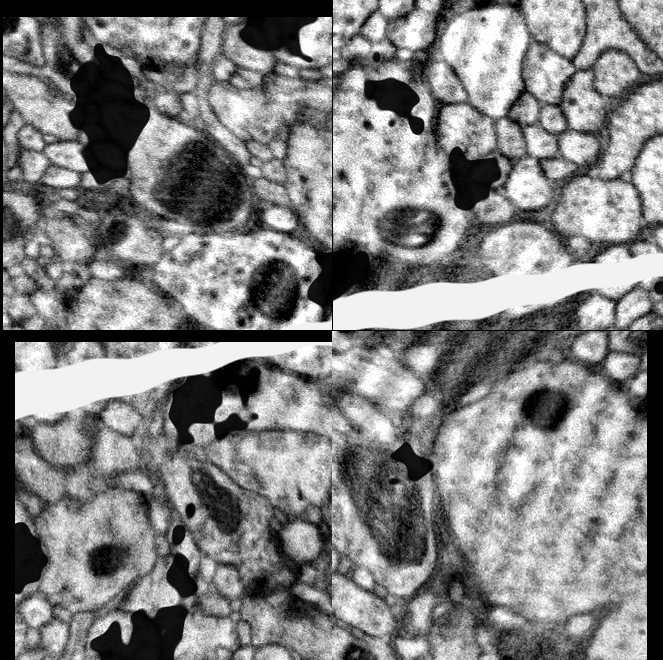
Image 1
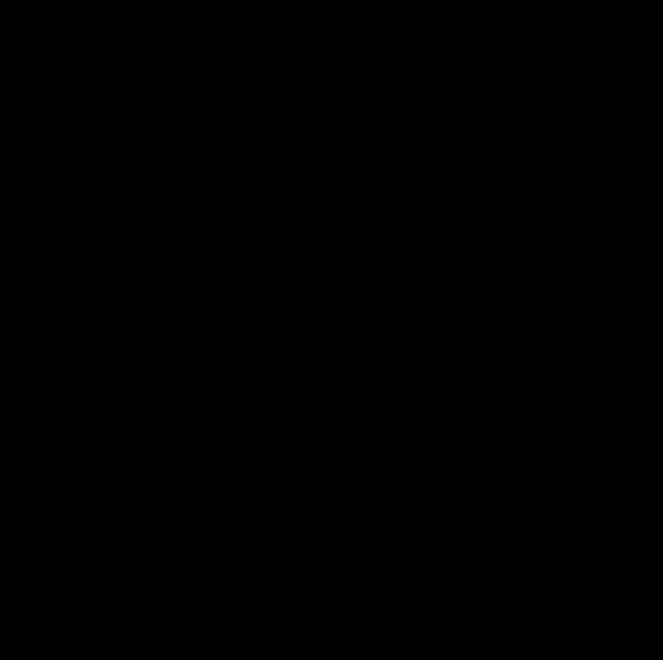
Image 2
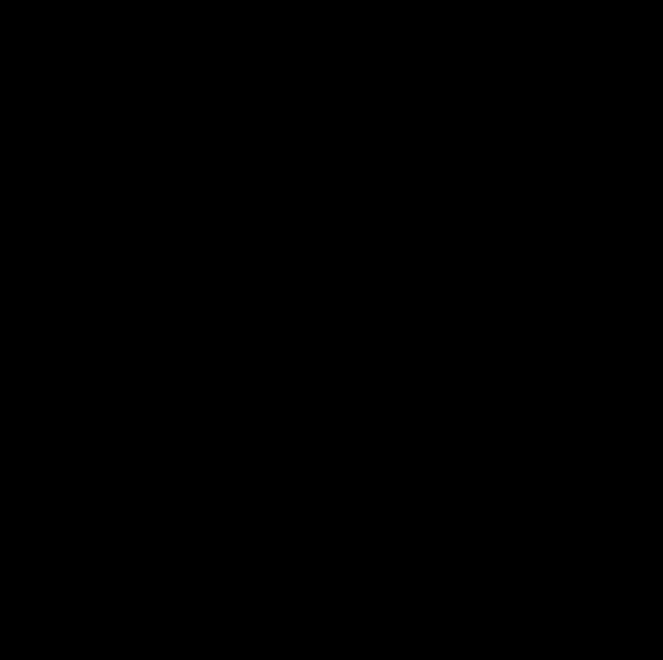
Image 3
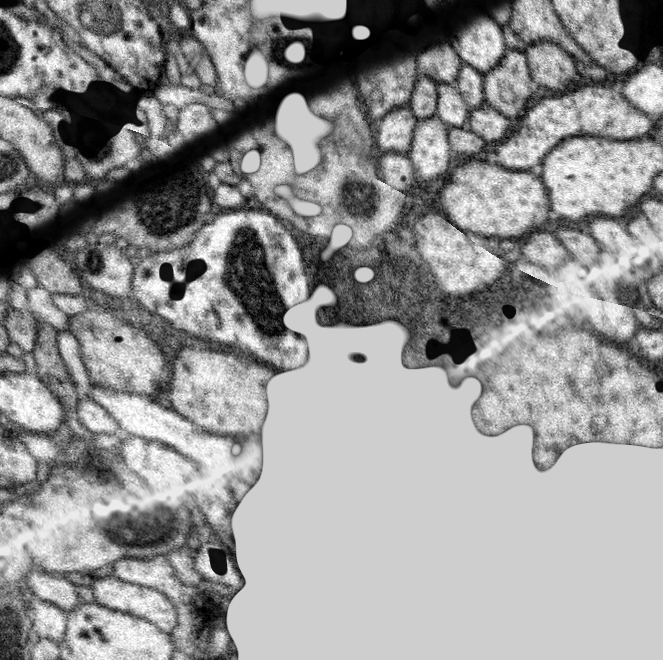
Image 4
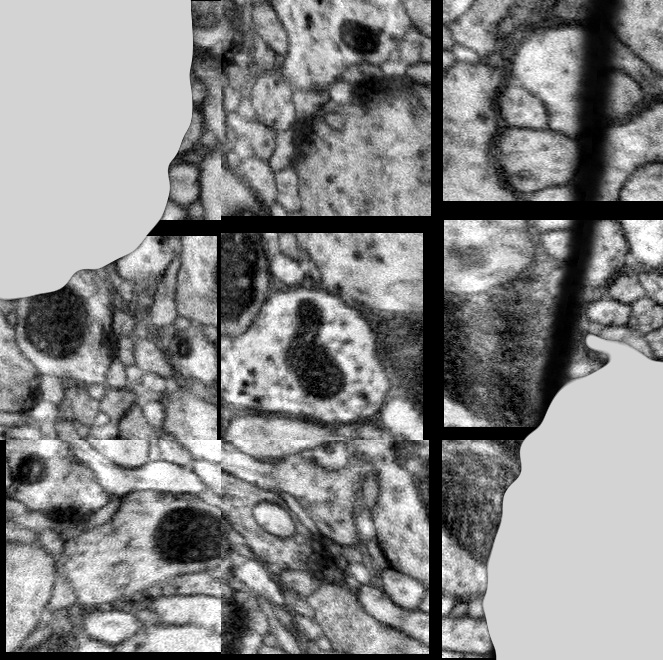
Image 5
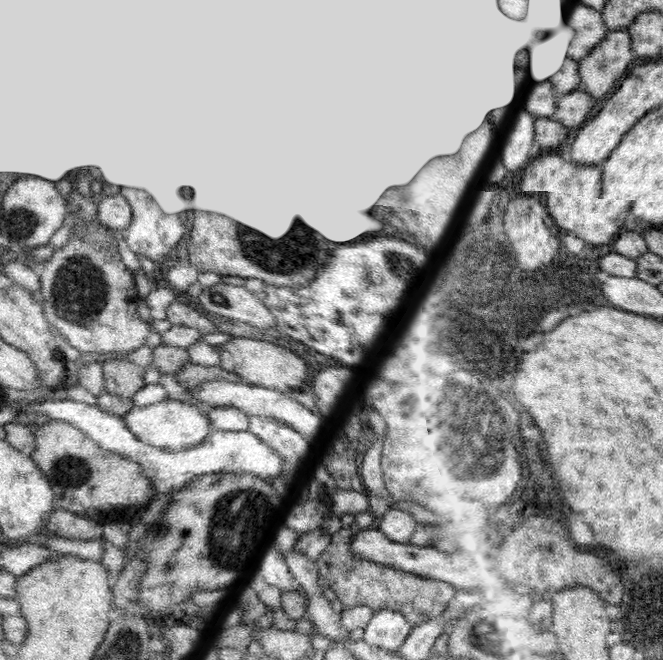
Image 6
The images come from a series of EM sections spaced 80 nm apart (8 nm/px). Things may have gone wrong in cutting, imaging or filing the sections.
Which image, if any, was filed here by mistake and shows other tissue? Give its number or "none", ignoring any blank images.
none

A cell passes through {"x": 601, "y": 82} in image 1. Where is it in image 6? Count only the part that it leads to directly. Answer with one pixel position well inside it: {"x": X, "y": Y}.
{"x": 652, "y": 31}

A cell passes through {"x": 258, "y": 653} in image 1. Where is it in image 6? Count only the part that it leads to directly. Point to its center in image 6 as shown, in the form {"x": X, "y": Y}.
{"x": 390, "y": 630}

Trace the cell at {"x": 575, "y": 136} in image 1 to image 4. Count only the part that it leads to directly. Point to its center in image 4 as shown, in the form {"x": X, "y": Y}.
{"x": 489, "y": 124}

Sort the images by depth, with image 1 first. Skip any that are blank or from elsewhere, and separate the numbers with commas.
1, 4, 5, 6

